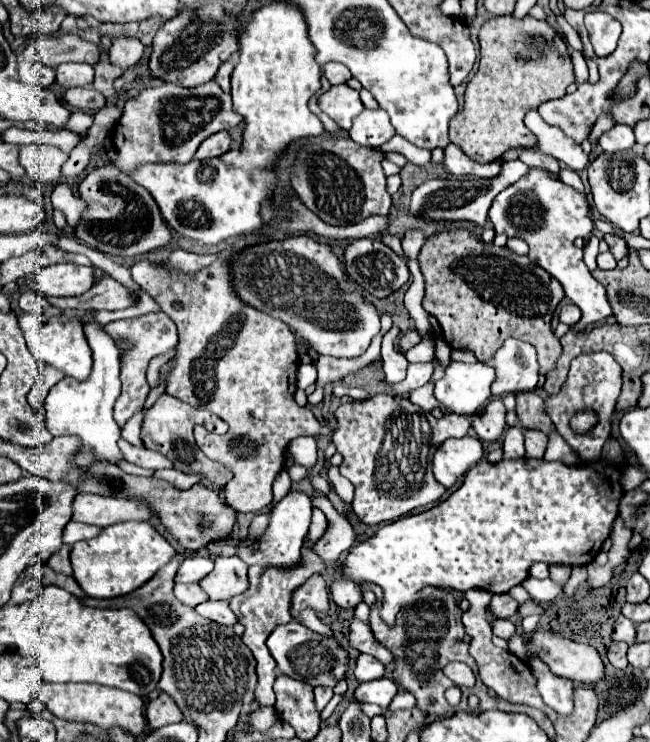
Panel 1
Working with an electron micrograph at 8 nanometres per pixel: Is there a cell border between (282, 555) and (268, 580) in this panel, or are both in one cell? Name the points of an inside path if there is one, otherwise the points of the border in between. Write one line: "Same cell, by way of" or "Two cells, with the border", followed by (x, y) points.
Two cells, with the border (249, 566), (259, 565), (260, 567), (279, 570), (290, 570), (299, 567), (302, 565), (302, 549), (306, 543)

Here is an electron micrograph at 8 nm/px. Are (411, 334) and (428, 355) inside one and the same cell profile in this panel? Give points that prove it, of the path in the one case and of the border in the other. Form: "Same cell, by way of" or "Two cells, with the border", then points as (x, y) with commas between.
Two cells, with the border (404, 354), (406, 353), (406, 351), (408, 351), (408, 349), (415, 347), (418, 343), (420, 343), (420, 341), (423, 340)

